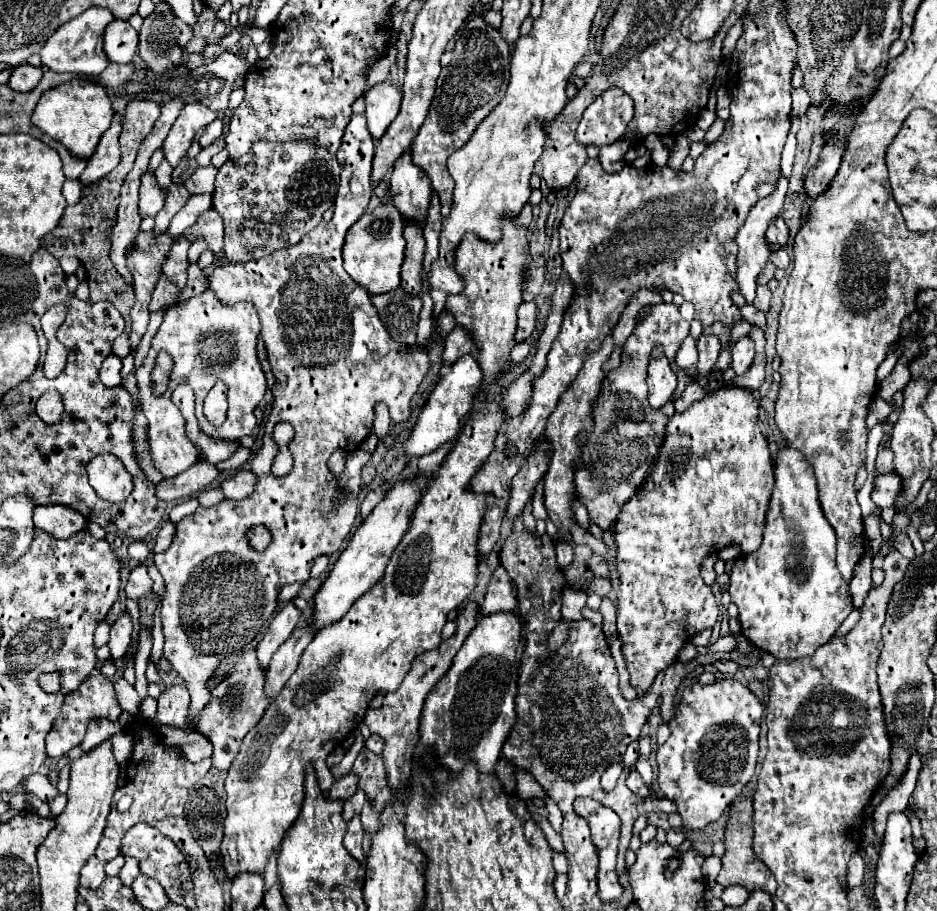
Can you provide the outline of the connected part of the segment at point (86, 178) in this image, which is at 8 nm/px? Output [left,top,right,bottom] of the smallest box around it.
[80,112,122,184]

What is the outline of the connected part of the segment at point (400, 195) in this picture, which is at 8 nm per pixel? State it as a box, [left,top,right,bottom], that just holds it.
[390,154,432,220]

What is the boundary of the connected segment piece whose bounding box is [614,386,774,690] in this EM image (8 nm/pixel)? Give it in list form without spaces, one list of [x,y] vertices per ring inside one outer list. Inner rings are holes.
[[[736,386],[718,388],[684,412],[674,414],[668,422],[656,468],[618,516],[614,528],[622,582],[616,606],[618,636],[634,688],[648,690],[656,674],[676,662],[678,650],[696,632],[714,626],[718,606],[710,586],[700,578],[702,558],[730,544],[738,544],[744,552],[754,552],[762,544],[766,510],[774,488],[774,468],[768,442],[758,428],[758,406],[760,402],[752,390]]]

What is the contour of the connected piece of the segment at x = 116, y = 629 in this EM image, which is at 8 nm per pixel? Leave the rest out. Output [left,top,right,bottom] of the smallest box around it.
[108,614,132,660]

